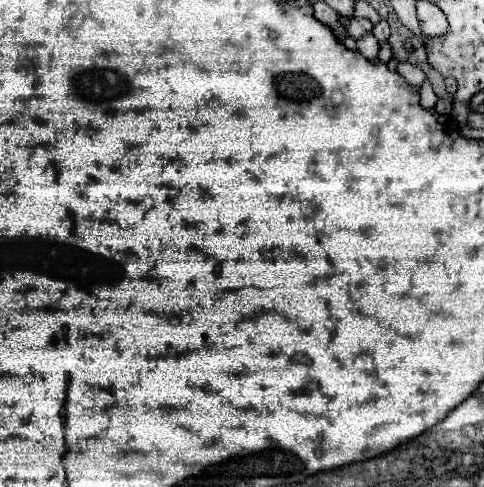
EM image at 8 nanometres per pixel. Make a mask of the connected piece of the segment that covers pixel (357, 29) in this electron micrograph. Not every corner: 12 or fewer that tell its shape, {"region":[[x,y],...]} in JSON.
{"region":[[351,18],[345,22],[347,34],[359,40],[371,32],[367,18]]}

